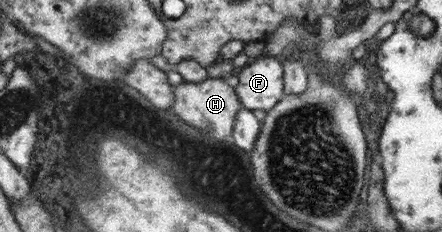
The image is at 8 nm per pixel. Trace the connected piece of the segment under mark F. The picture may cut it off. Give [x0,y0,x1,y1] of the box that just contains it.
[234,54,282,114]

